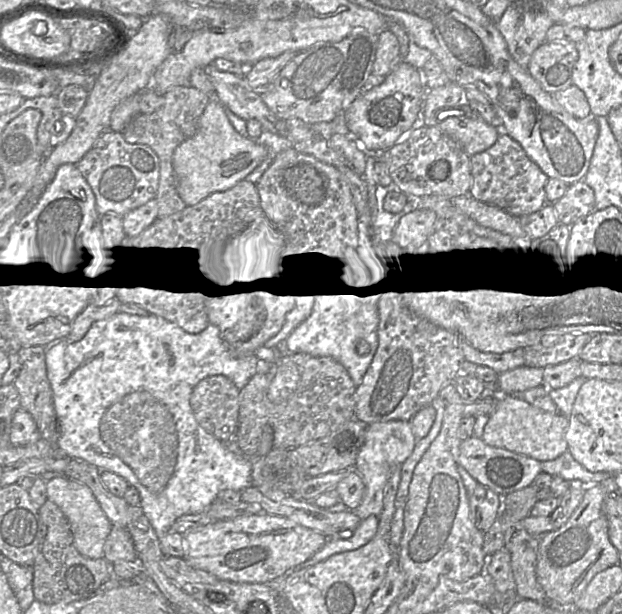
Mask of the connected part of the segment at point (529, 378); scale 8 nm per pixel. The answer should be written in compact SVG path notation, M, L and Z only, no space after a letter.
M521 366L499 374L497 379L499 395L513 395L544 385L543 369Z

